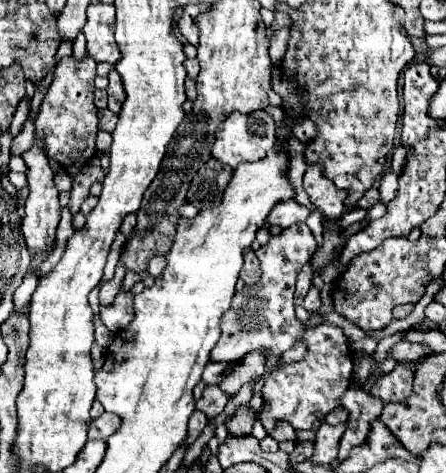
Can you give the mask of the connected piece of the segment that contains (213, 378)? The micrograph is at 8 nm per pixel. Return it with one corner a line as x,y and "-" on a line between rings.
209,362
209,364
205,366
205,372
203,372
203,382
205,382
205,384
221,384
221,380
223,380
225,376
229,376
229,374
231,374
231,368
229,368
229,366

